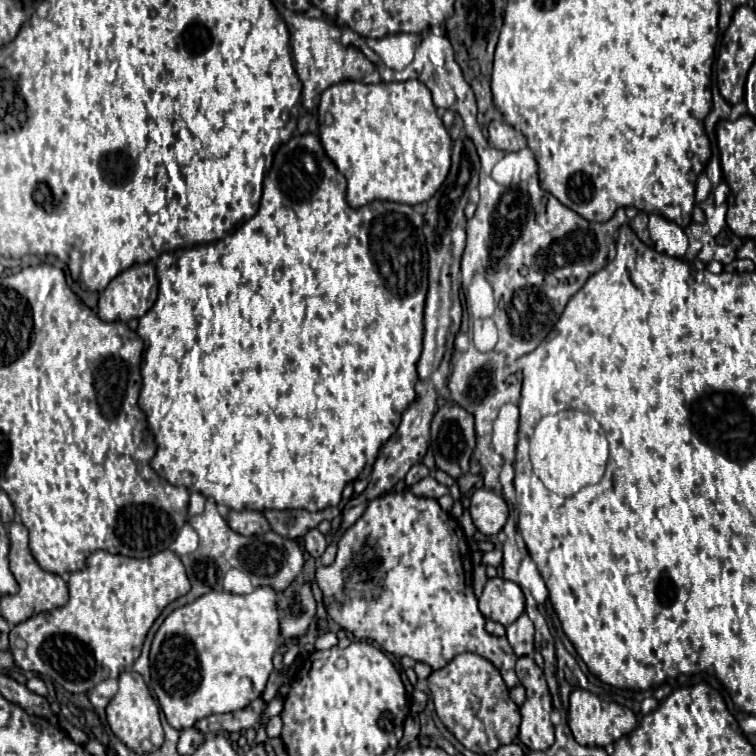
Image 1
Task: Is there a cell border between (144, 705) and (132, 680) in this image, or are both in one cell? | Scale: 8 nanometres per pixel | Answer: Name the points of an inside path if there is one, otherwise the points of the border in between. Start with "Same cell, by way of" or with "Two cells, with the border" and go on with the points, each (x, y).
Same cell, by way of (138, 692)

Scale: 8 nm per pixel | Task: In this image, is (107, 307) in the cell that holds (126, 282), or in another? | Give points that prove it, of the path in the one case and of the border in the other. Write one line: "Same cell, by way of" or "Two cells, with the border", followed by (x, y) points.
Same cell, by way of (108, 292)

